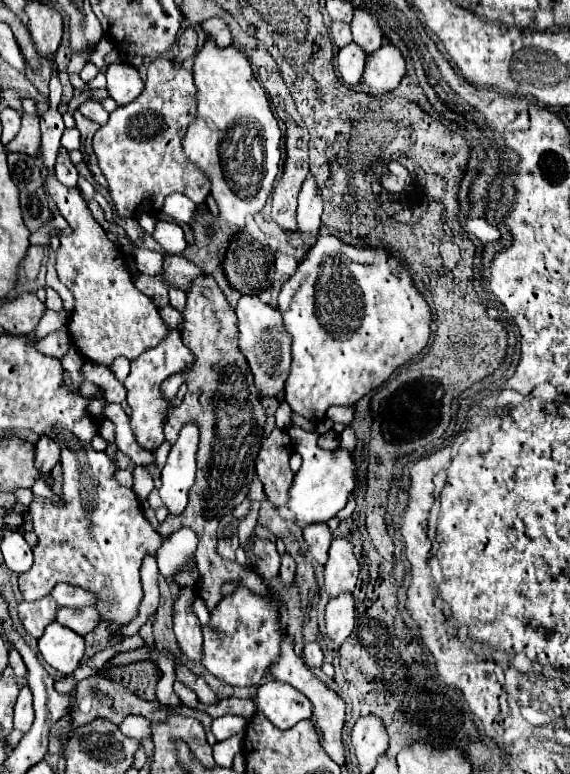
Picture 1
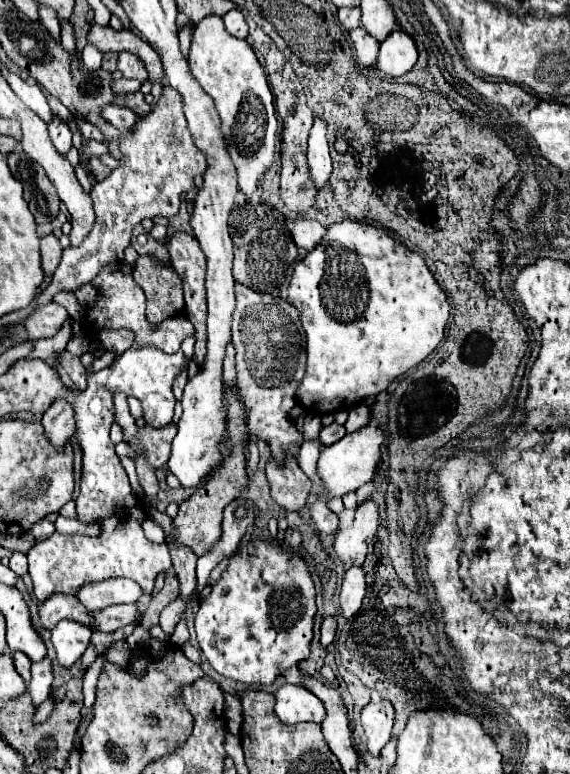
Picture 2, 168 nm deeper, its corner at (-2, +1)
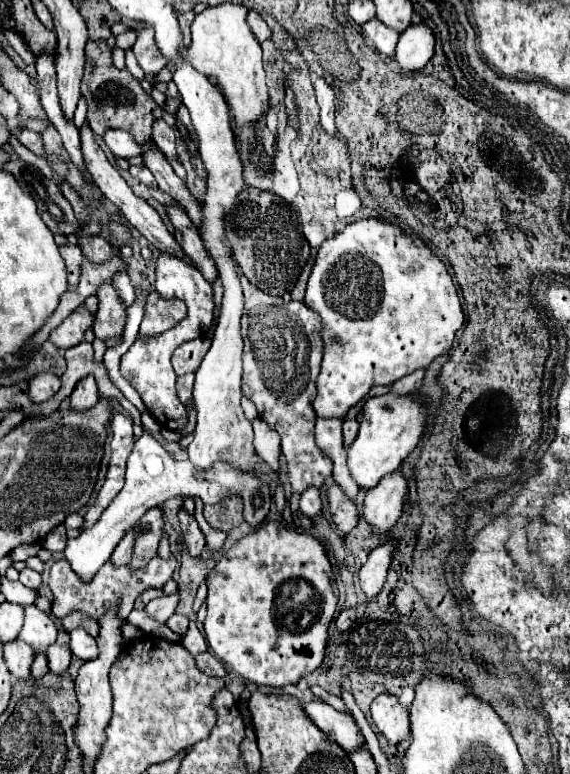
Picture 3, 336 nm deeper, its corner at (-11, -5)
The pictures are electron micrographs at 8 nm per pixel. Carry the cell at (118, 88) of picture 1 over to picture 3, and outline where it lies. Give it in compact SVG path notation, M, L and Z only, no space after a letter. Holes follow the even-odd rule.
M142 29L138 33L136 43L132 45L132 51L136 55L138 65L142 67L144 75L156 75L160 69L166 67L166 59L162 59L162 55L158 55L158 49L154 47L154 33Z

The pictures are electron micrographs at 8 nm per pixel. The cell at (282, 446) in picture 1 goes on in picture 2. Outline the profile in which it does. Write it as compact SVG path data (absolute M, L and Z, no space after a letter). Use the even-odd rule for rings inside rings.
M271 459L267 463L267 479L271 483L271 495L273 495L273 499L285 511L299 511L299 509L305 507L313 483L301 471L301 467L297 465L297 461L287 459L285 467L279 467Z

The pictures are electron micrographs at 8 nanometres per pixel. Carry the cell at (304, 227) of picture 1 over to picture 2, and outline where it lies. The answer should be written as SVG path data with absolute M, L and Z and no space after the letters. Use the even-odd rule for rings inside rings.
M315 117L313 127L309 131L309 169L313 175L315 187L323 187L331 175L331 157L329 157L329 143L327 143L327 123Z

